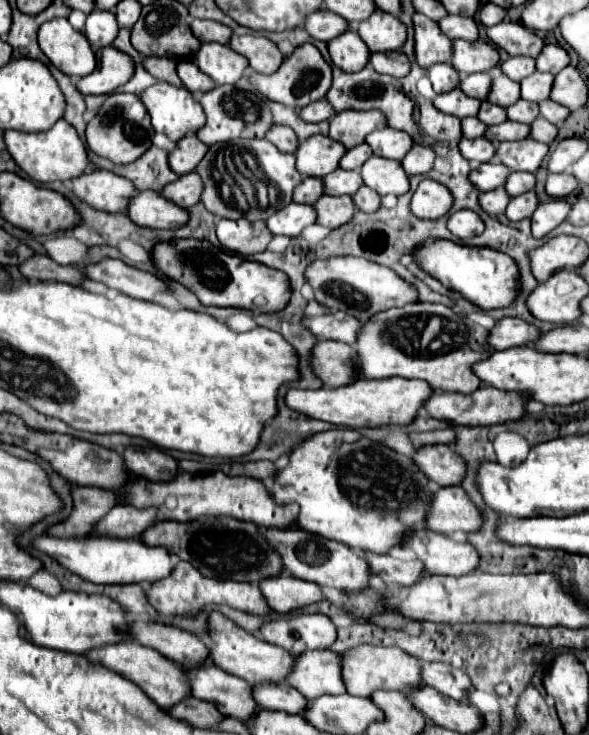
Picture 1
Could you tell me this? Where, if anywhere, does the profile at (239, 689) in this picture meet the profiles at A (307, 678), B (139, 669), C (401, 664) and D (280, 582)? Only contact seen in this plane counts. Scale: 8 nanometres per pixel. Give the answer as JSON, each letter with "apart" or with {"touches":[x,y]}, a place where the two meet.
{"A":"apart","B":{"touches":[189,682]},"C":"apart","D":"apart"}

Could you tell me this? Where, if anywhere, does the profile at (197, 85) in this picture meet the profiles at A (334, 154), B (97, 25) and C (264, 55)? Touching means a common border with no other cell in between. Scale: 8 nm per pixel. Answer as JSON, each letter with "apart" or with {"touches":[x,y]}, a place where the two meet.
{"A":"apart","B":"apart","C":"apart"}

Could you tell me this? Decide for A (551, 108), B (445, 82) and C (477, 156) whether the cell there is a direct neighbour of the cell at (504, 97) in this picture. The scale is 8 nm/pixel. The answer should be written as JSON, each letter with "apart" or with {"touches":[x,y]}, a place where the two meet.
{"A":"apart","B":"apart","C":"apart"}

